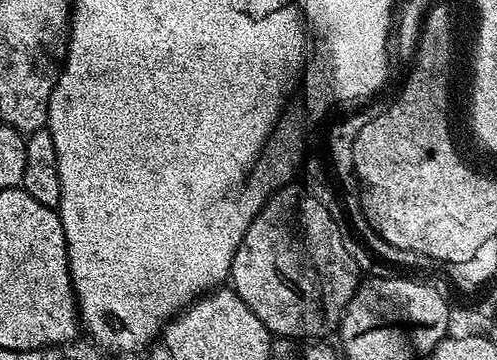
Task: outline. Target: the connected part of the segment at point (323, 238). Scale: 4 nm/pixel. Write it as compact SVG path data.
M290 183L269 198L259 215L255 215L251 227L247 227L247 235L243 235L239 251L235 251L231 287L241 296L243 303L247 303L247 307L251 307L255 315L259 315L270 334L278 337L321 339L345 314L347 303L359 284L359 270L355 259L349 254L346 238L341 238L341 229L333 222L333 216L308 189L300 184Z

